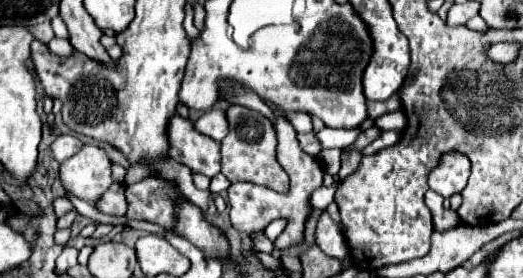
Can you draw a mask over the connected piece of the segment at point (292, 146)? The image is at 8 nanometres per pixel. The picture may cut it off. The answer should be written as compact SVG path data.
M275 113L275 115L277 115L275 129L277 129L277 139L279 139L277 161L281 163L281 167L289 175L289 189L287 189L287 193L277 193L277 191L273 191L269 187L253 187L253 183L233 183L227 191L231 195L231 223L233 223L233 227L239 233L253 235L253 233L265 229L277 217L289 219L289 225L283 231L283 235L275 239L275 247L283 251L283 249L287 249L289 245L293 245L293 243L297 243L301 239L305 219L307 219L307 215L311 211L307 199L309 199L313 189L323 185L323 171L321 171L321 165L317 163L316 158L307 155L299 147L293 125L283 115L279 115L279 113Z

